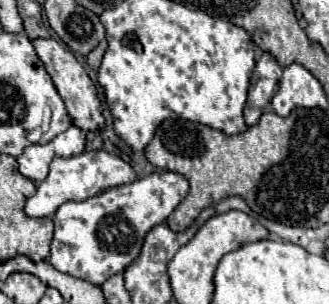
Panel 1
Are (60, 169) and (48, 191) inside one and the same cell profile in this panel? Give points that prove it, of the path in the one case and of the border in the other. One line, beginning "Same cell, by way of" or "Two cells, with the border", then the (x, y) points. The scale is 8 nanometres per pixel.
Same cell, by way of (53, 170)

